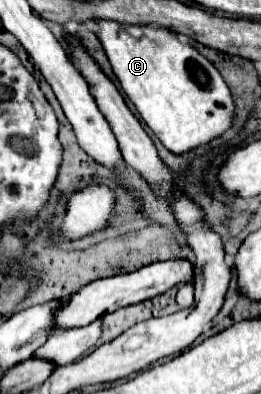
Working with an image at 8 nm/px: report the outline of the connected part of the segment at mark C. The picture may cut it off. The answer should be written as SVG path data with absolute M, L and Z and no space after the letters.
M107 20L97 24L99 40L127 98L169 152L181 156L213 142L233 126L237 114L231 92L215 66L193 46L179 42L167 28L123 26Z

